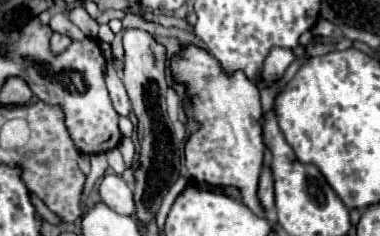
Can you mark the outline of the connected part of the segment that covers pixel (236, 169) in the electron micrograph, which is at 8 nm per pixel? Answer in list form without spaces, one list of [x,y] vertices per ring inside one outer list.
[[[194,45],[186,47],[184,53],[172,61],[172,71],[174,77],[188,87],[188,93],[192,95],[194,117],[200,123],[200,129],[192,133],[186,143],[188,175],[208,185],[236,187],[242,195],[242,203],[258,217],[266,219],[266,211],[258,201],[258,179],[264,163],[264,139],[260,95],[256,85],[250,83],[240,71],[226,75],[210,53]]]

